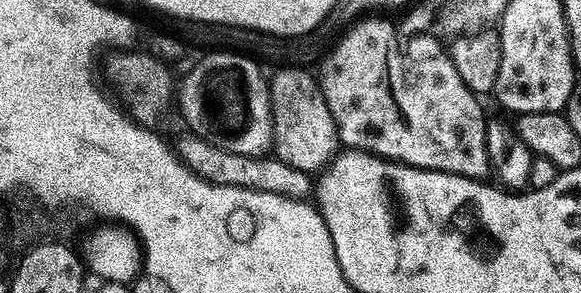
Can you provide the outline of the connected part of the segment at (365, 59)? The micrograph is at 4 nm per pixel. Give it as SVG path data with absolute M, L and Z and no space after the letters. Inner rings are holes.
M360 18L354 24L348 27L333 44L333 47L323 56L321 67L323 66L323 80L321 76L321 87L323 97L329 106L329 114L333 114L333 122L339 131L339 139L348 149L358 150L361 152L370 152L373 156L381 156L384 160L394 160L401 164L409 164L413 168L430 168L437 172L452 172L458 176L467 176L476 182L484 179L483 175L488 175L489 161L487 158L487 126L488 117L483 117L483 108L480 97L469 90L469 86L465 86L465 82L461 82L461 74L457 71L449 71L449 68L443 68L443 84L431 84L431 88L403 88L403 84L391 84L386 77L386 61L392 48L396 47L395 28L389 21L383 20L387 18ZM415 92L423 92L423 96L431 96L431 100L419 100L419 96L415 96ZM423 104L431 104L430 110L423 109Z

